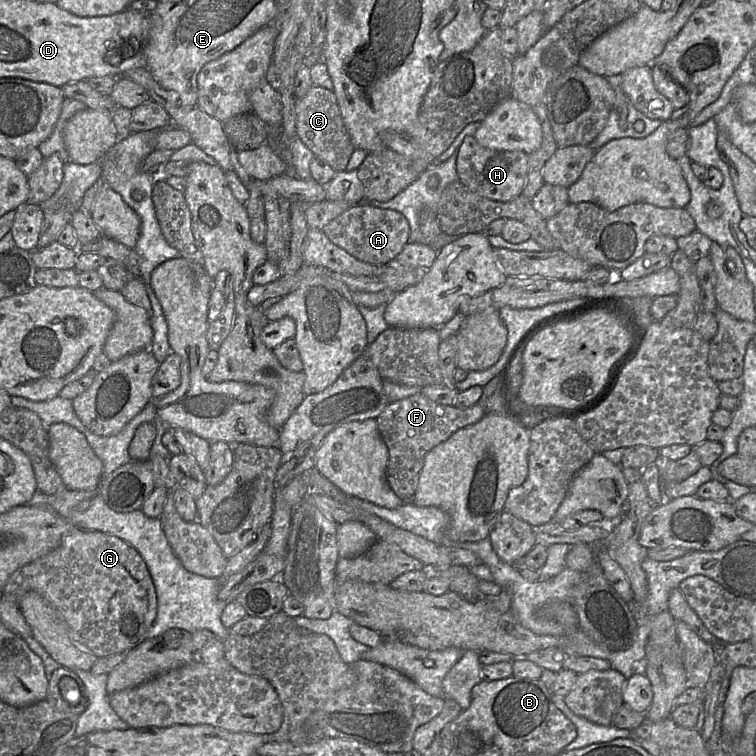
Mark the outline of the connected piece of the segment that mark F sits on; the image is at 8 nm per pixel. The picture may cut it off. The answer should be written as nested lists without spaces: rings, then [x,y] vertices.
[[[421,393],[390,402],[375,419],[388,449],[386,480],[390,488],[403,502],[411,498],[417,488],[426,454],[454,432],[475,424],[484,415],[484,409],[478,403],[468,408],[457,408],[436,403]]]

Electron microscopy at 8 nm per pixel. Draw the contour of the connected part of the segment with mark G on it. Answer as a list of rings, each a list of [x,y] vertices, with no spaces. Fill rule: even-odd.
[[[73,528],[70,532],[63,536],[60,545],[49,552],[47,555],[38,558],[23,567],[17,569],[8,578],[3,588],[3,599],[10,600],[18,604],[19,599],[27,592],[36,592],[47,600],[63,617],[72,638],[79,643],[84,649],[87,649],[94,655],[99,657],[105,657],[112,654],[120,653],[125,650],[131,650],[141,641],[145,640],[144,635],[153,624],[157,614],[157,594],[148,571],[146,563],[138,551],[127,542],[122,539],[95,530],[84,530],[81,528]]]

